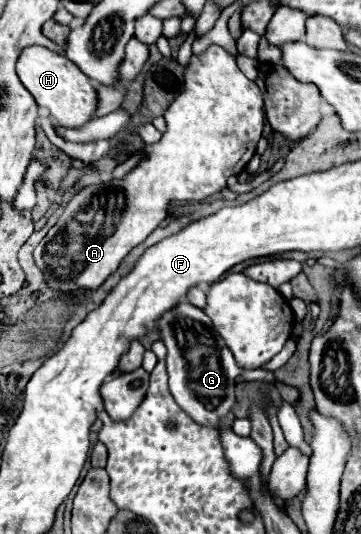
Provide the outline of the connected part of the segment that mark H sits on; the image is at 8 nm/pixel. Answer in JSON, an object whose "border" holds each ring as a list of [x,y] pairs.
{"border":[[[30,46],[30,48],[24,48],[24,52],[20,54],[16,70],[18,70],[22,84],[34,96],[34,100],[40,106],[50,110],[50,114],[58,126],[80,128],[96,114],[98,94],[96,94],[90,78],[84,76],[84,72],[80,72],[76,68],[76,64],[72,64],[66,56],[56,54],[44,46]]]}

